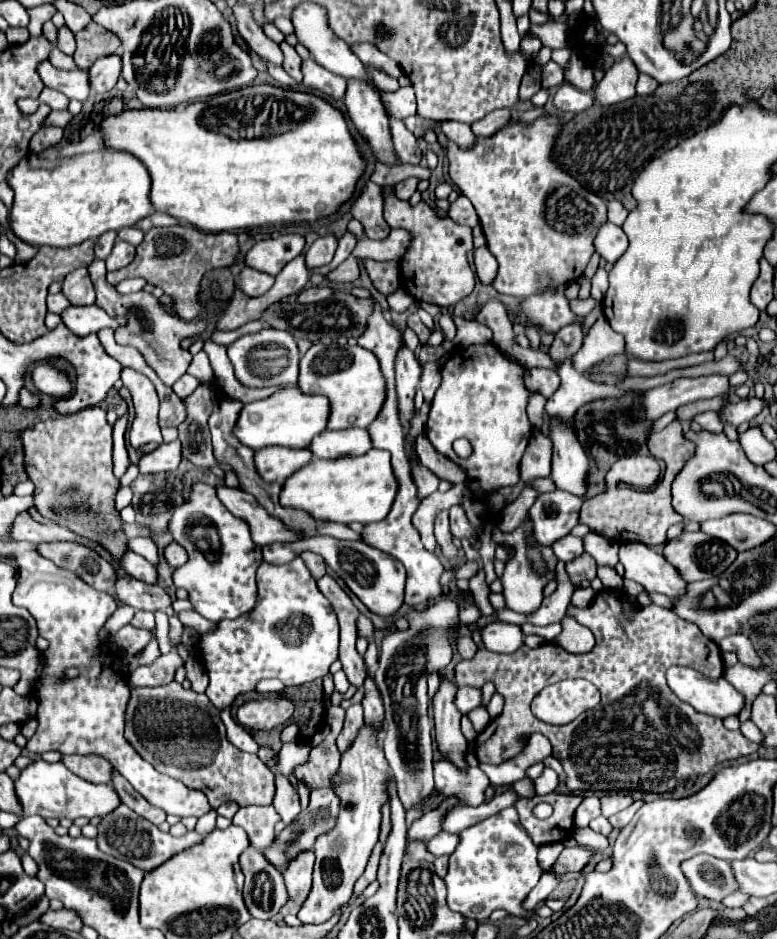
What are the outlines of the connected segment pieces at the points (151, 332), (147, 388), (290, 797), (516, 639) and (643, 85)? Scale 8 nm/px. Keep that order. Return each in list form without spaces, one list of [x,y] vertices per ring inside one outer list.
[[[94,259],[92,265],[88,267],[94,289],[96,289],[96,305],[102,307],[104,311],[108,311],[108,315],[116,315],[116,317],[124,317],[126,323],[124,327],[116,329],[116,341],[120,345],[132,345],[138,351],[142,351],[146,363],[156,371],[156,375],[162,379],[164,385],[174,385],[188,369],[192,355],[190,351],[184,351],[180,347],[182,339],[192,337],[192,335],[202,335],[204,329],[208,327],[210,319],[208,317],[198,317],[194,321],[182,321],[176,313],[170,313],[164,309],[164,305],[158,301],[158,297],[154,297],[152,293],[146,291],[138,291],[134,295],[120,295],[114,287],[110,287],[110,283],[106,281],[106,265],[100,259]]]
[[[126,367],[120,375],[120,381],[130,389],[134,399],[134,409],[136,409],[128,433],[132,447],[140,447],[150,441],[160,445],[162,435],[158,427],[158,395],[154,385],[142,373]]]
[[[286,777],[276,779],[276,795],[274,795],[274,807],[280,813],[284,825],[292,825],[300,815],[300,803],[294,795],[294,789],[290,787],[290,781]]]
[[[498,619],[484,621],[480,633],[482,633],[484,649],[494,653],[514,653],[524,643],[524,637],[518,625],[504,623]]]
[[[640,73],[638,83],[636,83],[636,91],[638,91],[638,95],[648,95],[648,93],[652,93],[656,87],[658,87],[656,79],[652,79],[652,77]]]

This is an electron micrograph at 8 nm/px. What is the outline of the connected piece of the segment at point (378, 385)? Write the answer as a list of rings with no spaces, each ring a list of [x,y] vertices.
[[[312,345],[300,359],[298,389],[304,395],[324,395],[330,401],[332,413],[328,417],[328,429],[368,427],[384,403],[384,377],[378,359],[358,345]]]

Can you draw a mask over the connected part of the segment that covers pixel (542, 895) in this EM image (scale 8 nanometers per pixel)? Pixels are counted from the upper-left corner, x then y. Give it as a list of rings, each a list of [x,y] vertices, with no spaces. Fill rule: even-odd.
[[[542,875],[540,881],[538,881],[538,885],[528,893],[528,899],[524,899],[524,909],[526,911],[536,909],[554,891],[554,887],[556,887],[556,877]]]

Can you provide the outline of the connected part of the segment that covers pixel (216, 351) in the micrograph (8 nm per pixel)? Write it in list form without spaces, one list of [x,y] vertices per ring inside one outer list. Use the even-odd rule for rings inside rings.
[[[206,339],[204,343],[204,353],[210,357],[214,375],[218,377],[220,385],[224,387],[224,391],[232,397],[232,399],[240,399],[242,403],[250,403],[254,399],[264,399],[268,397],[274,389],[248,389],[244,385],[238,383],[238,379],[234,377],[234,369],[232,363],[226,355],[226,345],[218,345],[210,339]]]

